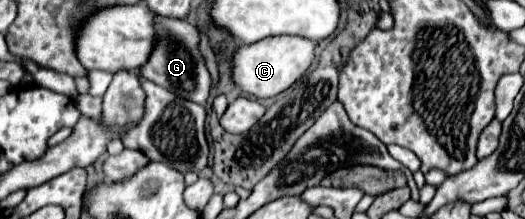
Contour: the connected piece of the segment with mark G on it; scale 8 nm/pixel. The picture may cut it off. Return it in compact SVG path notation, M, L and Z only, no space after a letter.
M156 16L156 22L158 22L158 34L160 34L158 46L154 48L150 60L142 66L140 70L142 76L178 94L180 98L206 106L208 92L210 92L210 74L204 66L202 56L198 54L198 30L190 26L186 20Z

